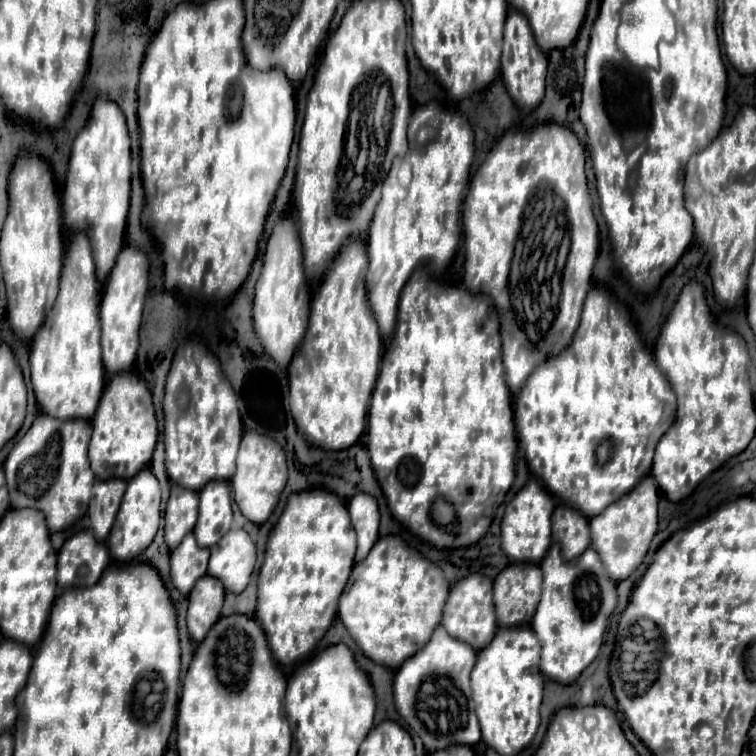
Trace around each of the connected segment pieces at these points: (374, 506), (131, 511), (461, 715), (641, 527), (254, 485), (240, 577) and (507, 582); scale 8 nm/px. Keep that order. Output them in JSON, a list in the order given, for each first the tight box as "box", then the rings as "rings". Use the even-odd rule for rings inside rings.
[{"box":[348,492,378,562],"rings":[[[360,492],[348,500],[348,512],[352,518],[352,526],[358,534],[358,550],[356,550],[356,562],[366,558],[374,542],[378,540],[378,502],[374,496]]]},{"box":[108,466,160,562],"rings":[[[146,466],[134,480],[128,480],[118,516],[114,520],[114,526],[108,536],[108,548],[112,552],[112,558],[118,562],[132,562],[154,538],[160,522],[160,482],[154,476],[154,472]]]},{"box":[394,624,480,752],"rings":[[[442,624],[426,642],[418,656],[410,656],[394,678],[394,704],[408,726],[422,738],[428,752],[442,750],[450,744],[474,746],[480,740],[474,700],[470,696],[470,672],[476,662],[476,652],[470,644],[454,640]]]},{"box":[590,476,658,582],"rings":[[[644,476],[632,492],[628,492],[626,496],[622,496],[622,500],[616,500],[614,504],[610,504],[610,508],[594,516],[594,520],[590,520],[590,530],[592,548],[596,548],[596,552],[600,554],[608,576],[614,582],[628,578],[642,564],[650,540],[658,530],[658,486],[654,484],[654,478]]]},{"box":[230,432,288,524],"rings":[[[244,432],[238,452],[238,468],[230,480],[234,500],[240,506],[242,514],[256,524],[266,522],[278,502],[286,478],[288,478],[288,470],[286,470],[286,456],[282,446],[276,440],[270,440],[270,436],[258,436],[258,432]]]},{"box":[208,528,256,592],"rings":[[[232,528],[210,548],[208,574],[222,580],[228,592],[242,592],[256,564],[256,546],[244,528]]]},{"box":[494,564,542,626],"rings":[[[510,564],[494,580],[498,626],[528,626],[542,588],[538,564]]]}]

